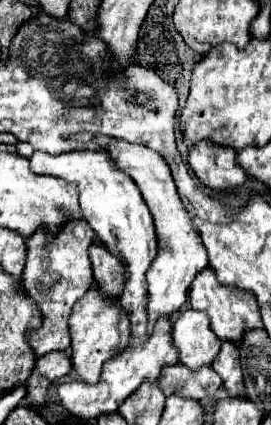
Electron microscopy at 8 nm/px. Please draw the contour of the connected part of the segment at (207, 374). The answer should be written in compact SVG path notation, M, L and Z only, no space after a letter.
M175 363L161 369L159 385L165 395L179 393L201 401L203 397L211 397L221 387L221 377L207 365L199 371L189 371L189 367L185 367L183 363Z

